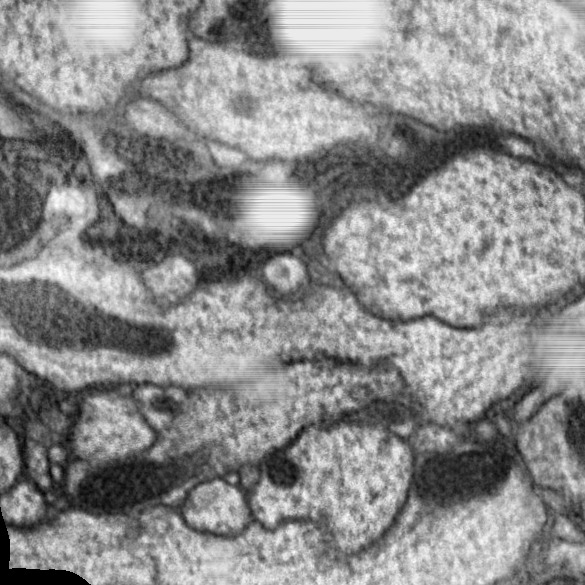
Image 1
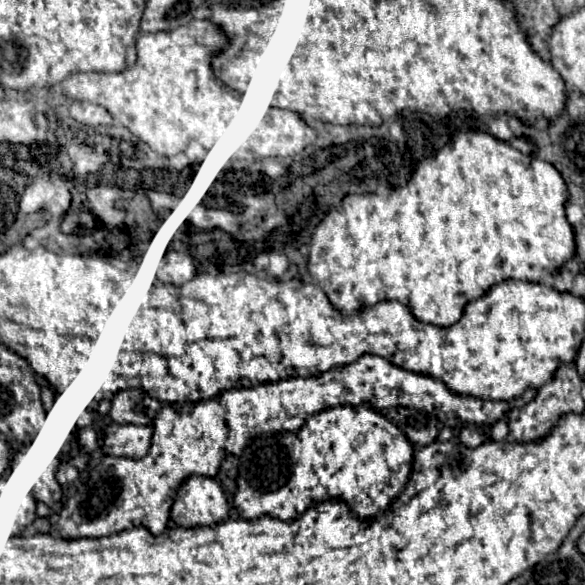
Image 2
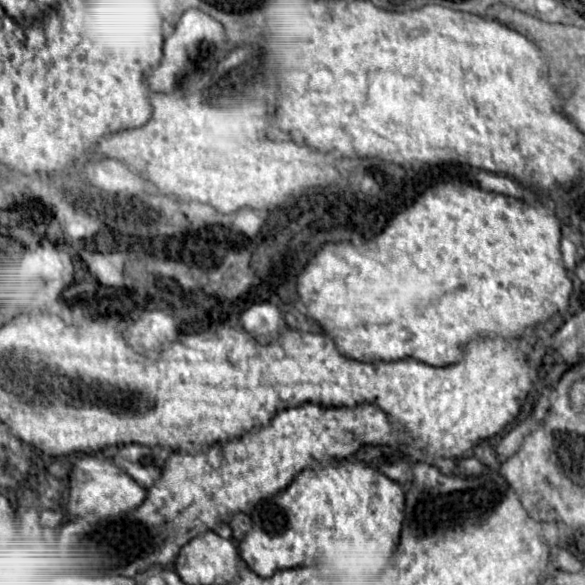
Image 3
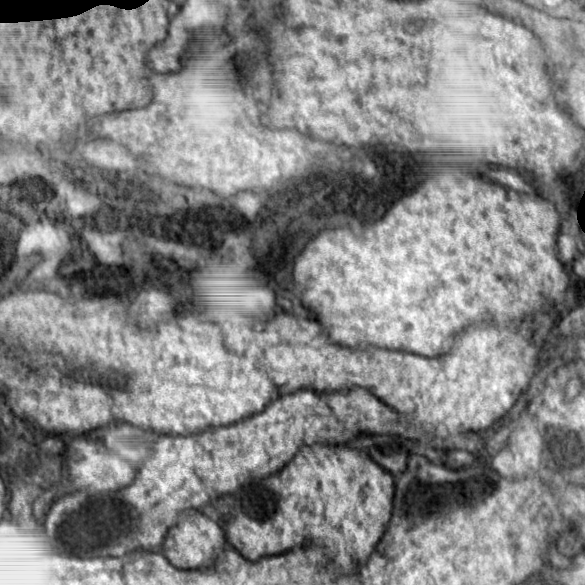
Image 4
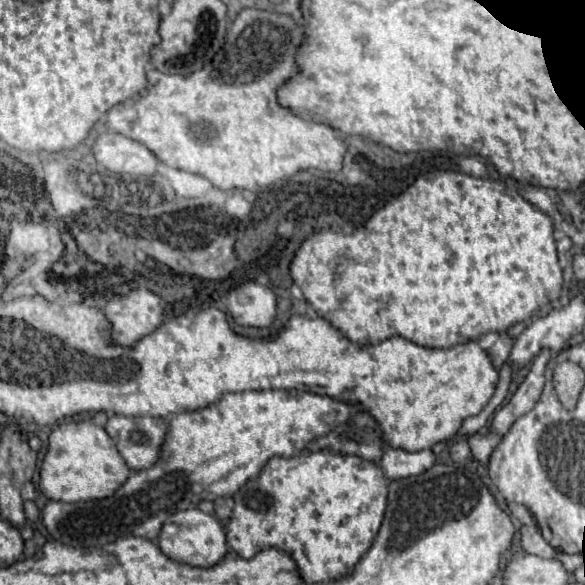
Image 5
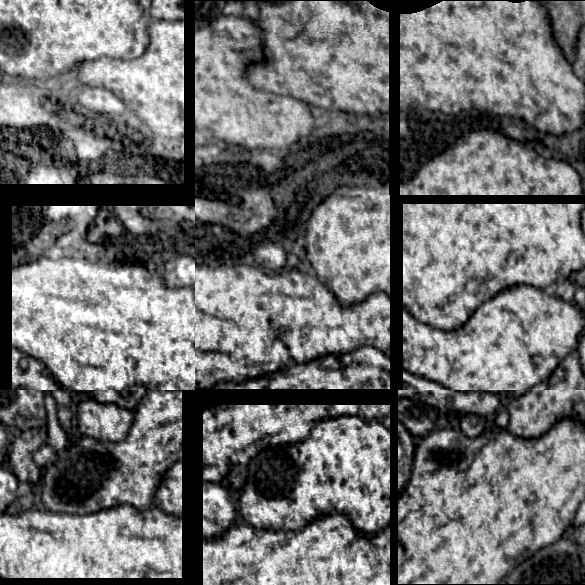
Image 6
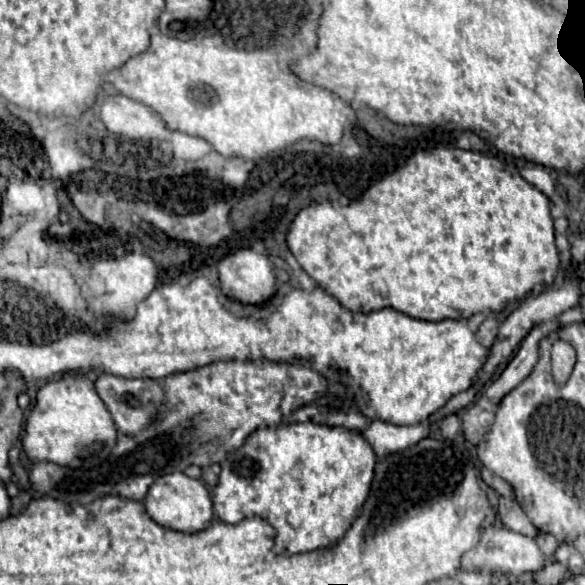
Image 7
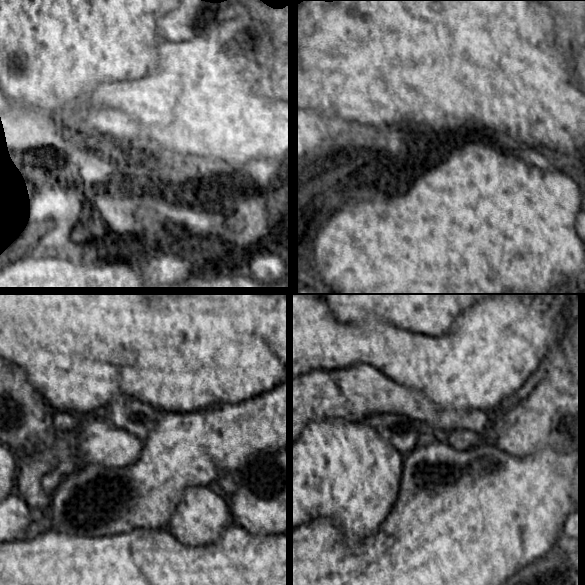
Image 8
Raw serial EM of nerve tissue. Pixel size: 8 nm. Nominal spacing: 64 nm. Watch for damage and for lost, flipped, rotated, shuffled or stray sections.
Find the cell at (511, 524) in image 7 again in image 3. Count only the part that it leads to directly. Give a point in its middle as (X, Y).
(568, 562)

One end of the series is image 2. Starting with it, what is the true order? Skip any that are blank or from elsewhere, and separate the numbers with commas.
2, 6, 8, 4, 3, 1, 5, 7

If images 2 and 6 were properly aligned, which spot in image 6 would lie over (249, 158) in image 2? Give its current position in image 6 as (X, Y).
(246, 148)

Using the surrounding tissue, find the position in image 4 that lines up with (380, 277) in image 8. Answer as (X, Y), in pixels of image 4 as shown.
(357, 300)

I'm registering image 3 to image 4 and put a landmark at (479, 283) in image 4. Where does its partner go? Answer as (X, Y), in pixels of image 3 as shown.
(481, 291)

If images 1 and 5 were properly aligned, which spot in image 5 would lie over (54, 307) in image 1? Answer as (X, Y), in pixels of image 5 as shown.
(21, 343)

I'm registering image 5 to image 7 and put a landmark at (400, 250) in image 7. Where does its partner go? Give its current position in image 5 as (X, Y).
(406, 278)

